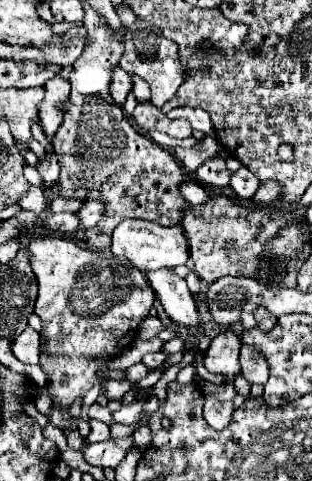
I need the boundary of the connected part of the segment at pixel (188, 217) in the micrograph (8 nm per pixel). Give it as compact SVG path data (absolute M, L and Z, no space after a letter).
M210 195L200 207L190 207L184 213L182 225L188 231L190 253L194 261L194 271L206 283L214 283L226 275L232 277L252 277L260 257L264 253L264 243L278 235L280 227L294 221L294 215L268 213L266 209L246 209L234 203L230 197Z

